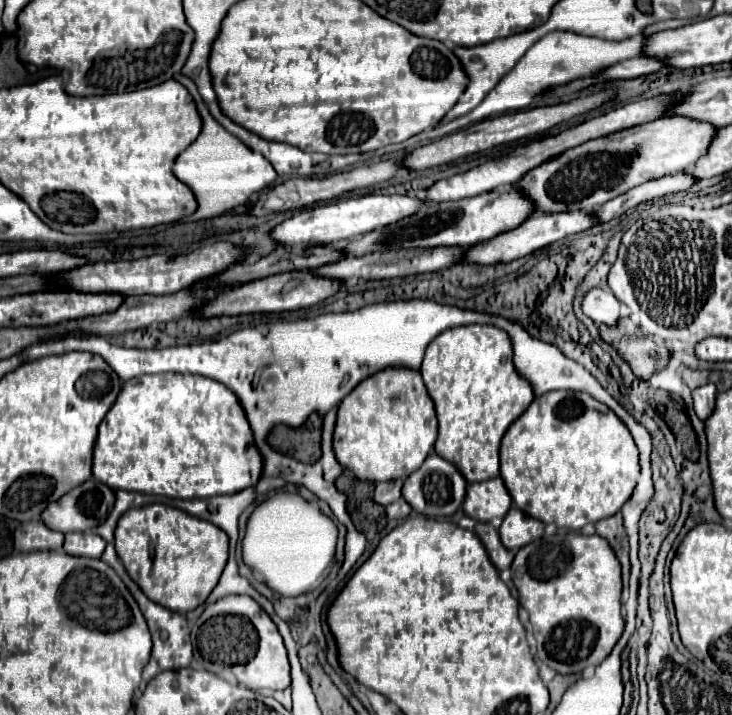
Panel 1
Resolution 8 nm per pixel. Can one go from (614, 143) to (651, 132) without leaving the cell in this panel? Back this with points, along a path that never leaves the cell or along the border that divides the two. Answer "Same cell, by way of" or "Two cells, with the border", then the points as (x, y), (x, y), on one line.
Same cell, by way of (632, 137)

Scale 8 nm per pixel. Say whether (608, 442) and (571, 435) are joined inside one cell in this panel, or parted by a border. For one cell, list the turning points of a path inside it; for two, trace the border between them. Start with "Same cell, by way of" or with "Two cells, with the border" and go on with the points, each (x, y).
Same cell, by way of (589, 430)

